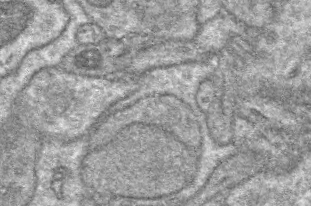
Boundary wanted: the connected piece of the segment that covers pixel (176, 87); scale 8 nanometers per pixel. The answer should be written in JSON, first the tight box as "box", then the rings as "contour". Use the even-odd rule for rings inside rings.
{"box":[93,53,219,128],"contour":[[[215,53],[211,54],[204,61],[185,62],[172,66],[154,68],[142,74],[121,71],[105,76],[106,78],[113,80],[135,80],[137,82],[137,89],[126,98],[123,98],[112,104],[107,111],[99,117],[93,127],[97,128],[110,114],[131,106],[139,99],[150,95],[173,95],[186,103],[191,109],[201,110],[196,102],[197,90],[203,81],[212,76],[217,67],[218,60],[219,53]]]}

